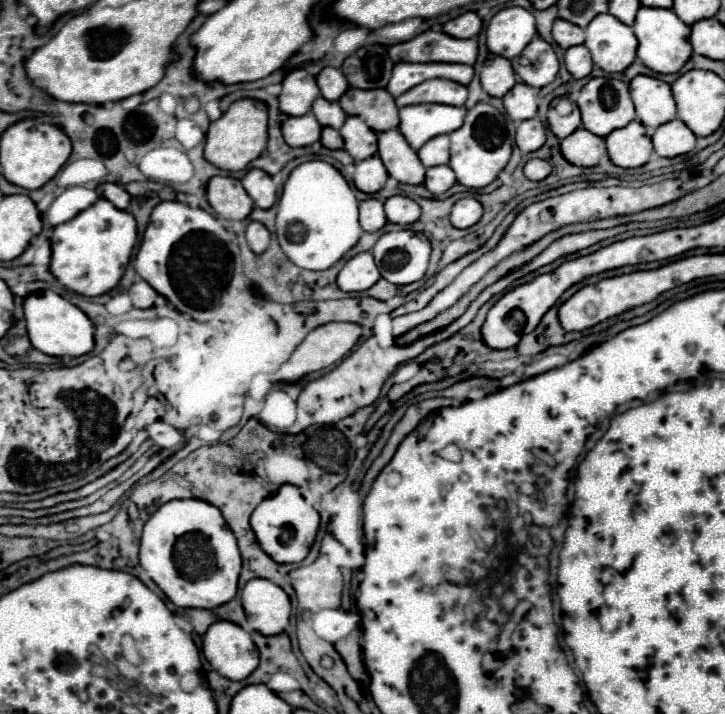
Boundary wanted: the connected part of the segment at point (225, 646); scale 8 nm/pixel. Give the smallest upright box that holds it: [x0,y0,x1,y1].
[202,621,258,681]

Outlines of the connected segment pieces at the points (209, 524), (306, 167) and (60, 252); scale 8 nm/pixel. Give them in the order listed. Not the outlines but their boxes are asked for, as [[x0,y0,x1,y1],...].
[[140,499,242,609],[276,161,362,271],[50,197,136,297]]

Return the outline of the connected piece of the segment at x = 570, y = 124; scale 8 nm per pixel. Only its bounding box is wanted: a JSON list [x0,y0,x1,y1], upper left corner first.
[548,107,580,139]

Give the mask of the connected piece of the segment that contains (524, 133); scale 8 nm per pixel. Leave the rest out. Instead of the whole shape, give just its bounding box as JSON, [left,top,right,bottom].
[516,117,546,153]

